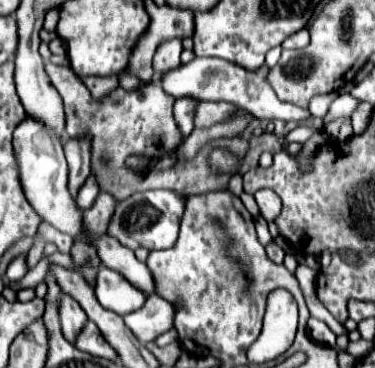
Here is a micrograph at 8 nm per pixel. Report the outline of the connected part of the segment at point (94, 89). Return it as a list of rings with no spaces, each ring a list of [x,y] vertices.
[[[85,76],[81,78],[83,84],[91,90],[91,94],[95,98],[103,98],[105,94],[109,94],[111,90],[115,90],[117,86],[117,76],[105,76],[105,78],[97,78],[97,76]]]

